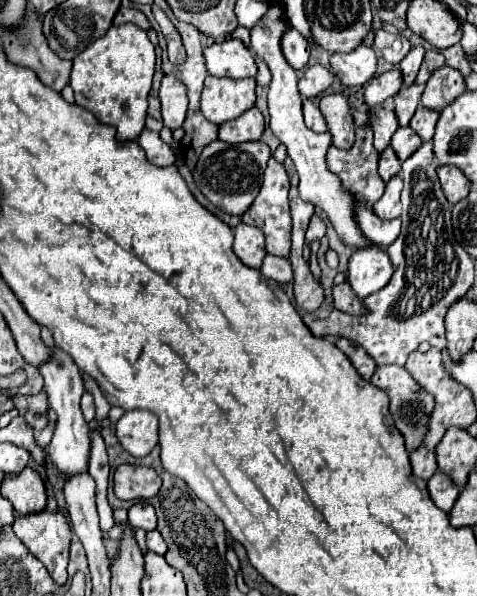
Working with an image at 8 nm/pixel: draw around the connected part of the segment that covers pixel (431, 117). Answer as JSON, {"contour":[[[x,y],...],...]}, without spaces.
{"contour":[[[420,105],[414,113],[414,117],[410,119],[410,127],[422,137],[422,141],[430,141],[434,137],[436,121],[438,121],[438,113]]]}

